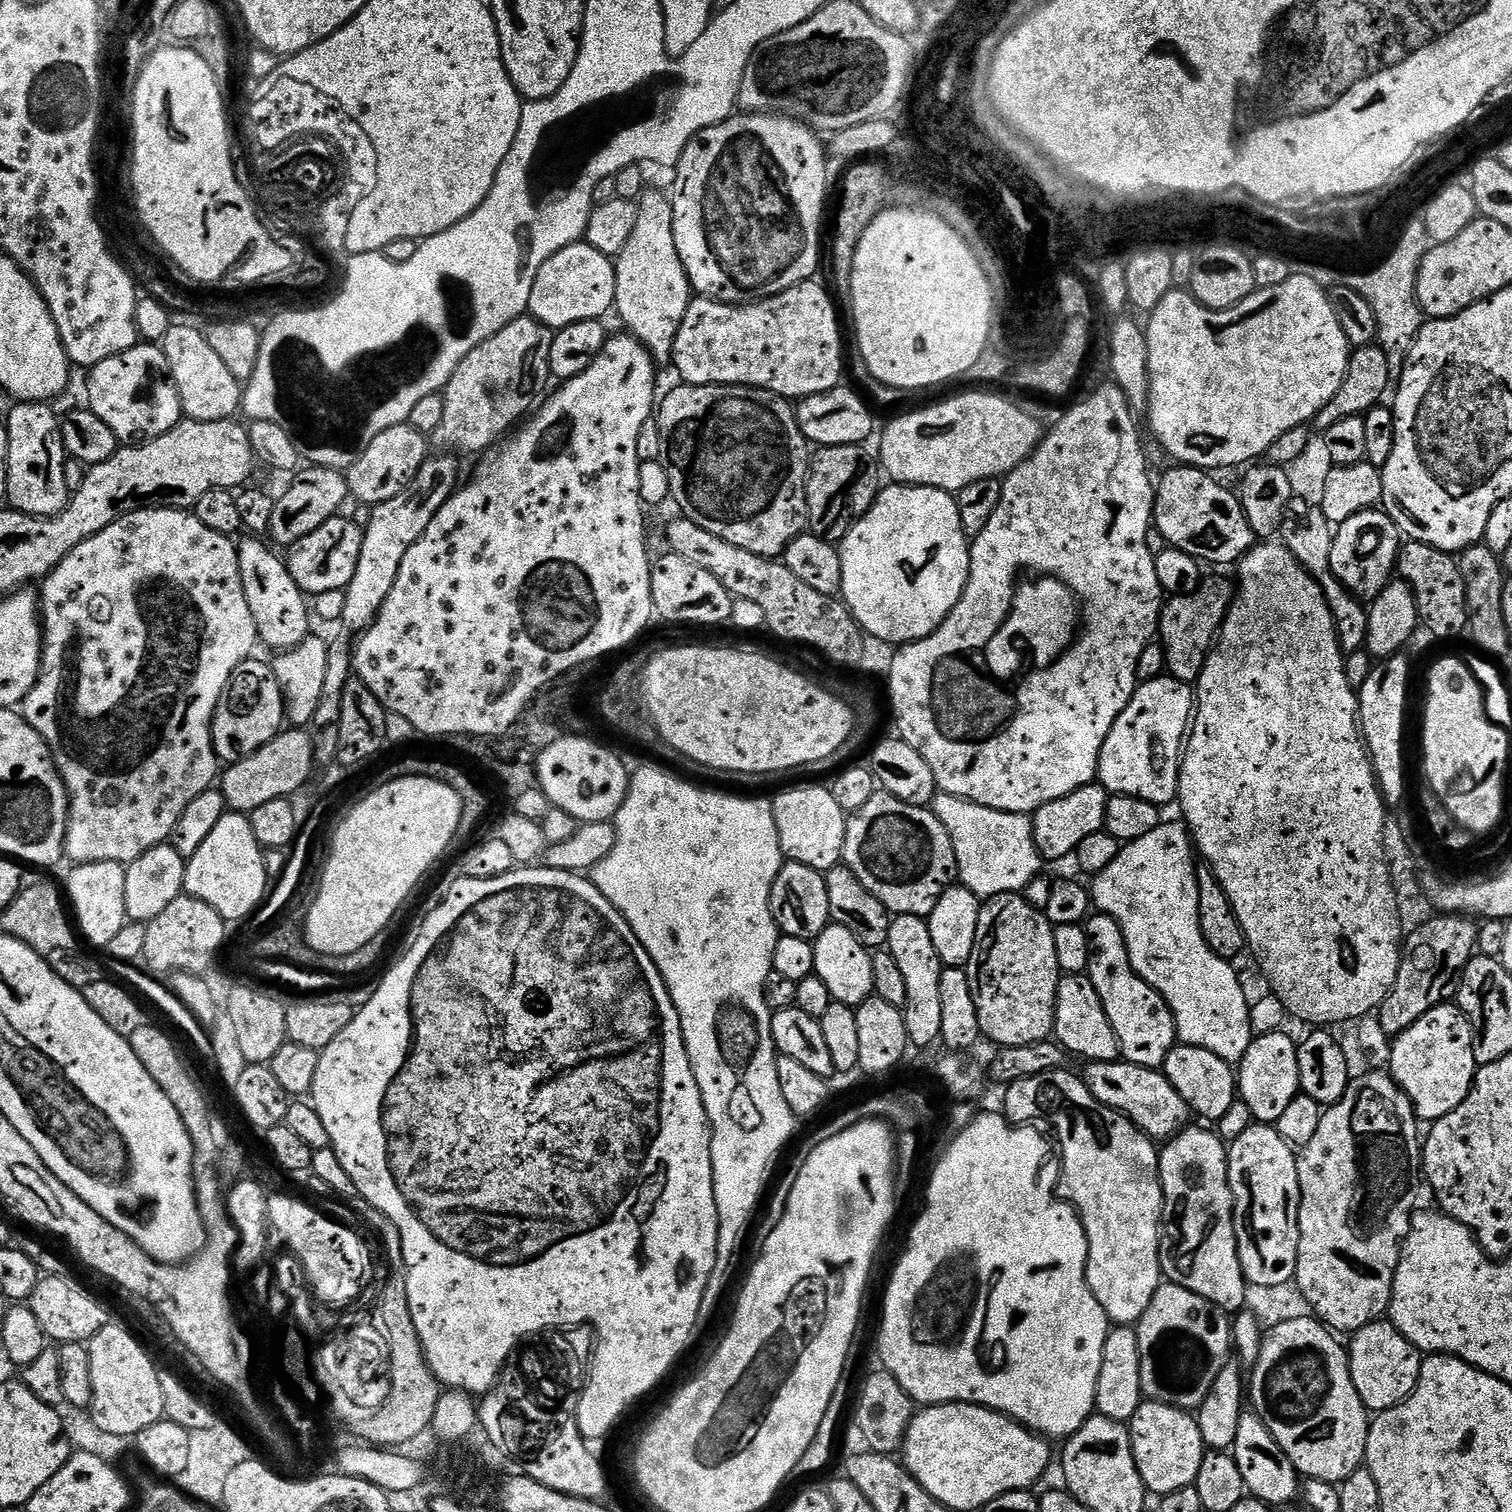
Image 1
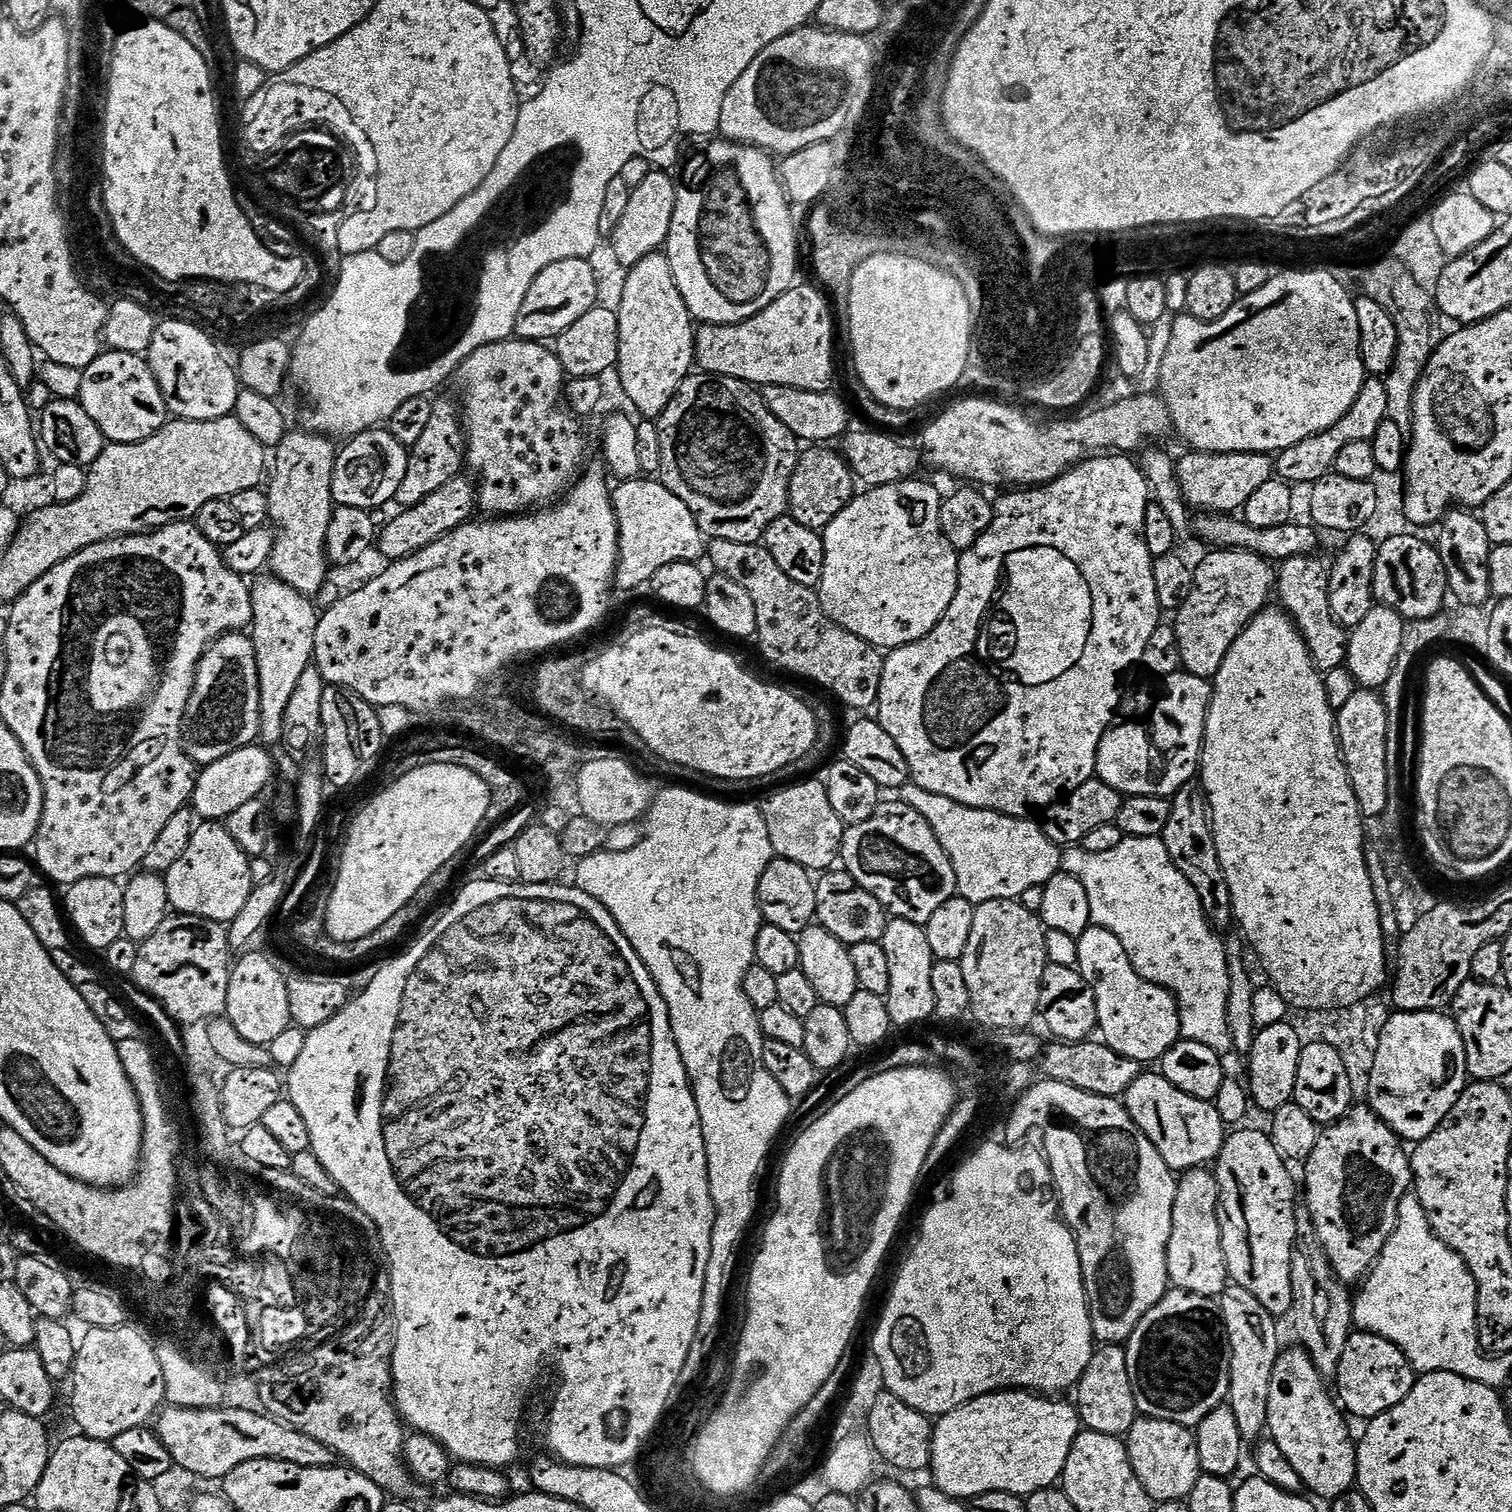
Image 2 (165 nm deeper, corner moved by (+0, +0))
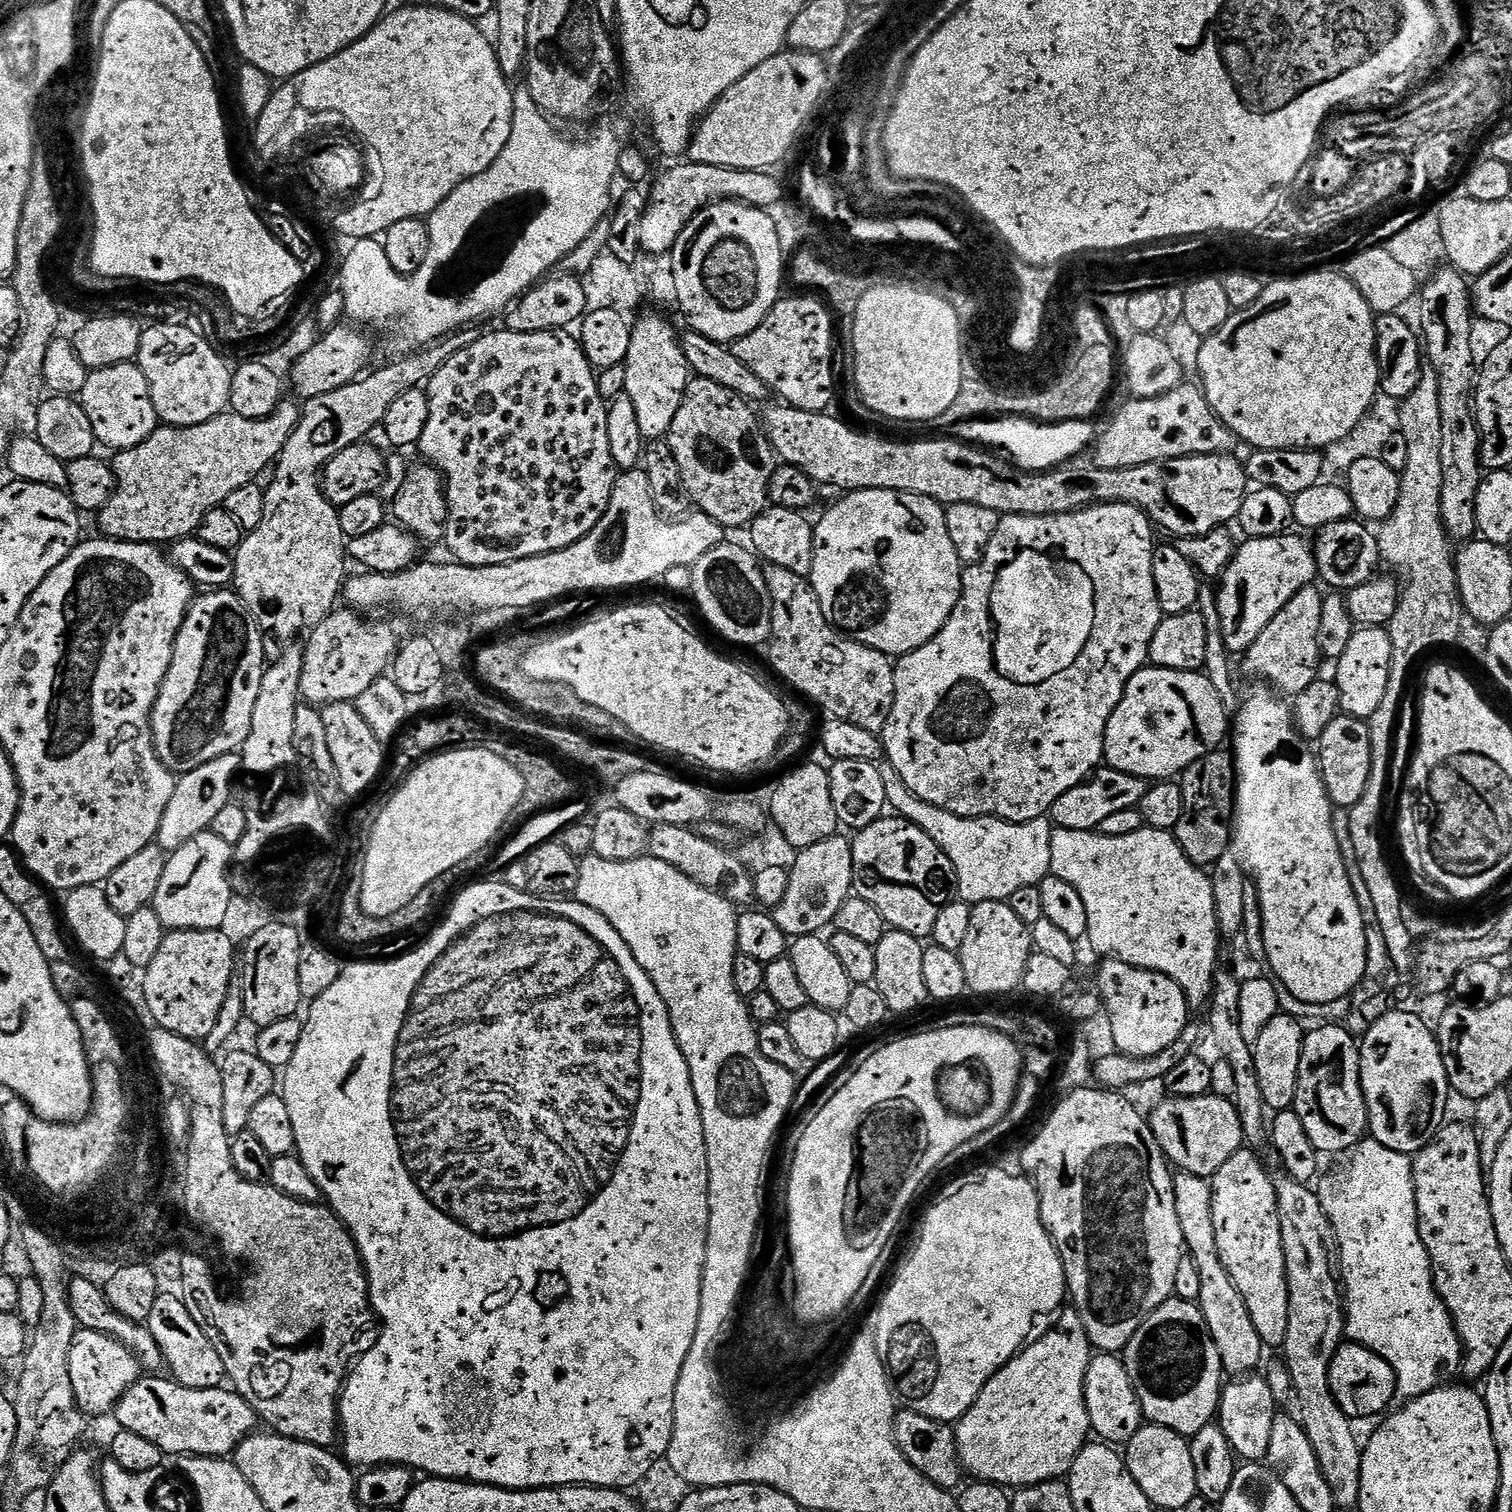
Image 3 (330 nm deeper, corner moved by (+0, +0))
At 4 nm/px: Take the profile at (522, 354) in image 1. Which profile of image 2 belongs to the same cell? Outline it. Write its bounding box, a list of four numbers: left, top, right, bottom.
[395,400,466,509]

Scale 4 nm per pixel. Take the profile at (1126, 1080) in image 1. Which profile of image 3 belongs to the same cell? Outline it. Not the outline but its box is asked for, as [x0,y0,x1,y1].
[1150,1094,1245,1176]

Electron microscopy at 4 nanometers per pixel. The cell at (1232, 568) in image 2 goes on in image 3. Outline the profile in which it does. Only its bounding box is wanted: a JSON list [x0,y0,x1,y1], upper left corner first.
[1215,534,1317,654]

